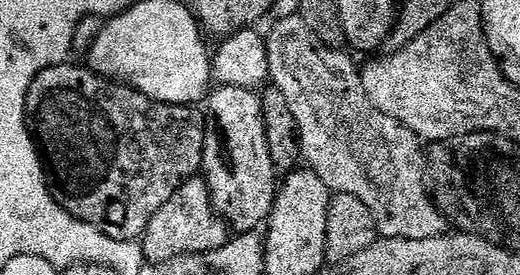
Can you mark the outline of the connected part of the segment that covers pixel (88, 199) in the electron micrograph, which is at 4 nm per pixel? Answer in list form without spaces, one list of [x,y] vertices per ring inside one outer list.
[[[60,63],[52,65],[50,69],[41,71],[31,80],[31,85],[27,88],[27,104],[25,106],[25,117],[29,122],[30,132],[37,138],[40,150],[46,157],[45,165],[49,170],[50,176],[52,178],[55,176],[59,180],[56,185],[54,182],[53,196],[59,202],[60,207],[71,217],[76,217],[79,221],[84,221],[93,227],[97,227],[106,237],[111,237],[113,240],[134,242],[136,239],[142,238],[143,233],[146,231],[146,225],[152,219],[154,213],[165,206],[165,203],[169,203],[184,187],[185,182],[188,180],[186,177],[194,169],[196,172],[200,168],[203,135],[205,132],[204,126],[201,124],[200,118],[198,121],[190,113],[190,108],[187,105],[166,105],[160,101],[154,101],[146,97],[144,93],[138,93],[130,85],[116,83],[91,72],[90,68],[83,67],[83,69],[78,69],[77,66],[71,64]]]

